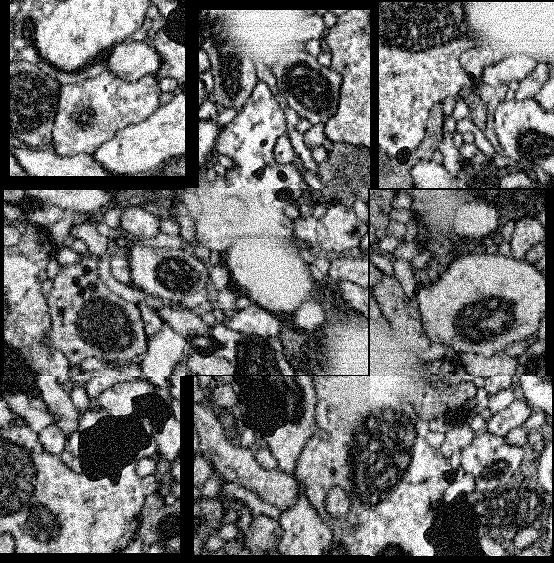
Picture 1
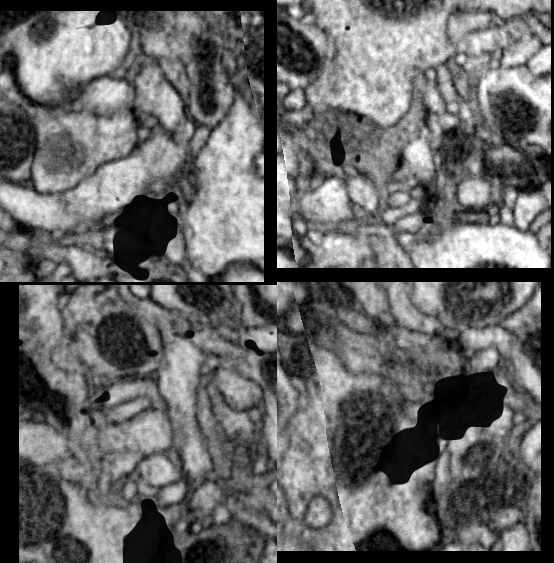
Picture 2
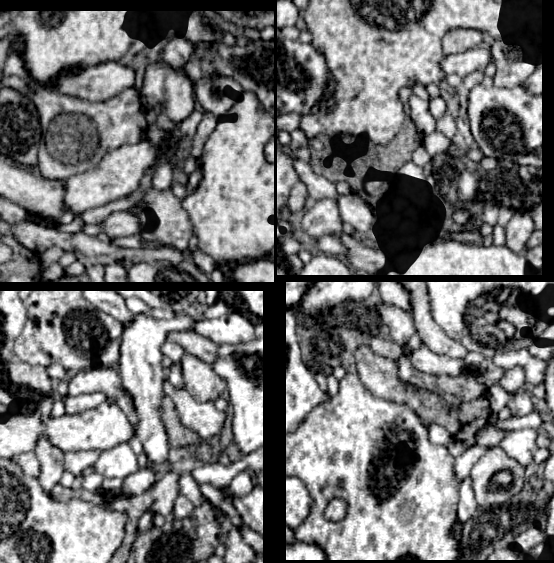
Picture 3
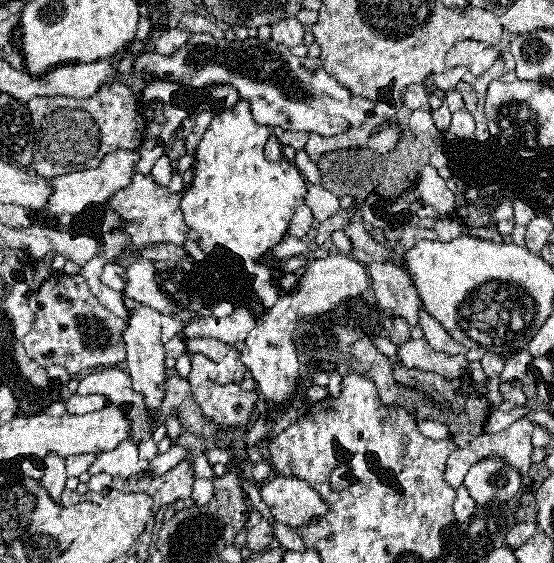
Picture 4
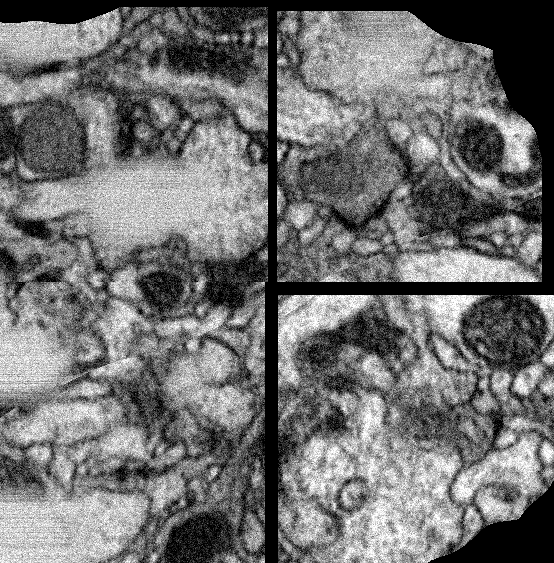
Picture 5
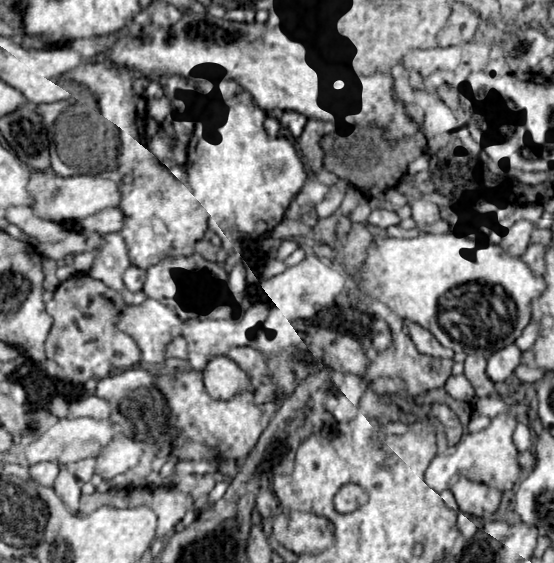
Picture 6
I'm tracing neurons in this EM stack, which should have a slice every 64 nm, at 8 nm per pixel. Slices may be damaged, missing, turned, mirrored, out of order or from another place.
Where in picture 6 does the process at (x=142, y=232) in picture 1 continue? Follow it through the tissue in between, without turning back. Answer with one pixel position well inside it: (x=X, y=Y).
(x=110, y=220)

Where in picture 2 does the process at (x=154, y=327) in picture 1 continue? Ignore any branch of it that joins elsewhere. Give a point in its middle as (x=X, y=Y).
(x=147, y=308)

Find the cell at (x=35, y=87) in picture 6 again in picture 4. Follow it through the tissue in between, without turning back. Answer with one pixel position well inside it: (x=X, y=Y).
(x=80, y=81)

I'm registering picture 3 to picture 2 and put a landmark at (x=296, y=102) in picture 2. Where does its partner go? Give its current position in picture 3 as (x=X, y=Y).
(x=289, y=123)

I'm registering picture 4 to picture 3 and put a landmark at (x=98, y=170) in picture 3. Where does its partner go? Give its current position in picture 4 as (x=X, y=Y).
(x=94, y=169)

